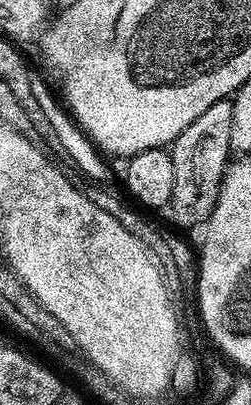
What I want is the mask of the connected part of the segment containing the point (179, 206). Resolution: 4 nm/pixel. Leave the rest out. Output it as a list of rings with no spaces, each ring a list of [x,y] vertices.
[[[232,100],[211,103],[195,123],[183,127],[183,131],[169,149],[171,167],[175,167],[175,183],[171,187],[168,208],[173,209],[173,217],[181,225],[204,226],[219,199],[221,180],[231,160],[231,115]]]

